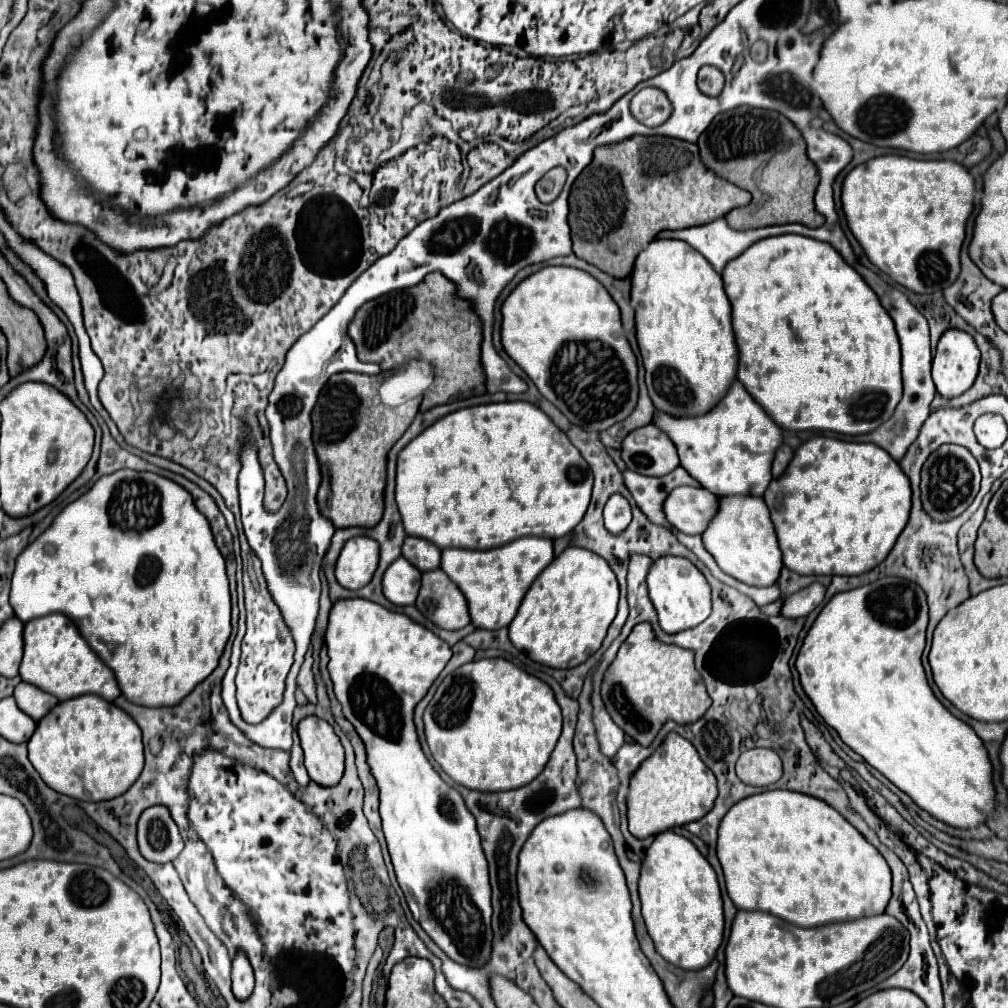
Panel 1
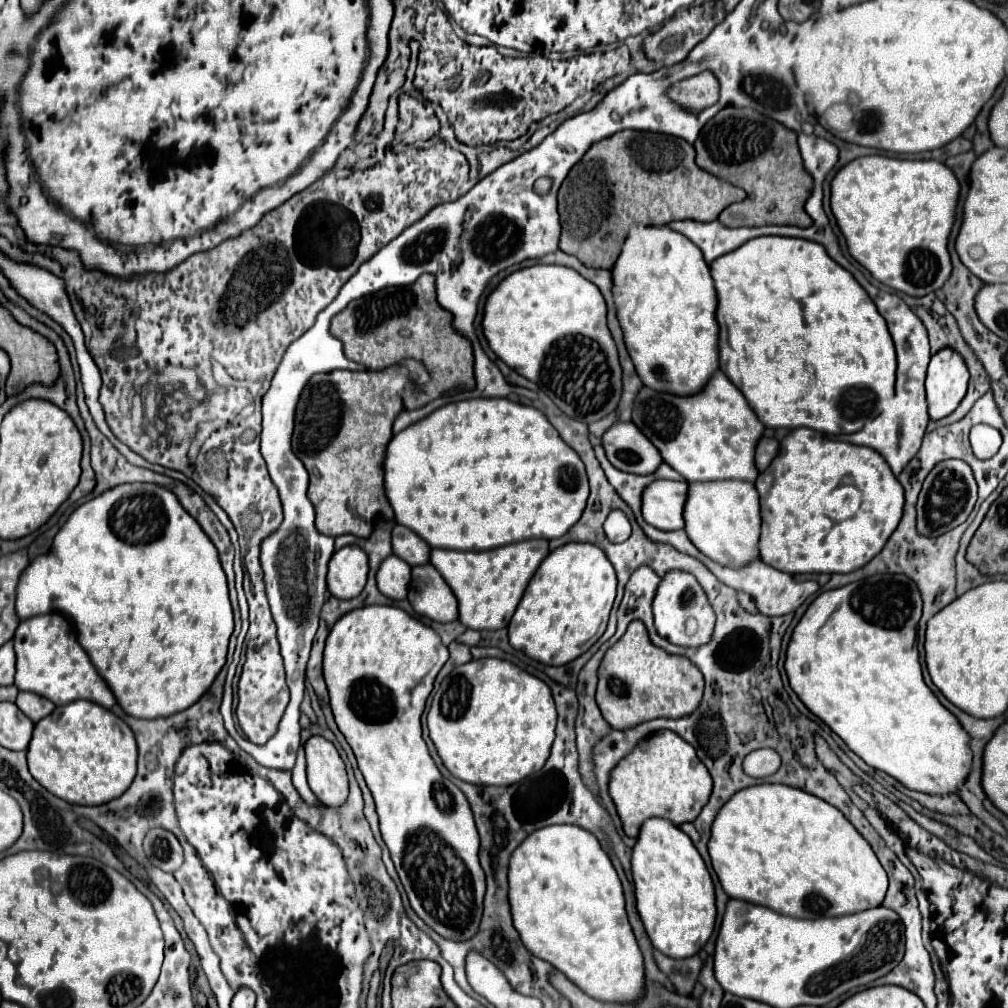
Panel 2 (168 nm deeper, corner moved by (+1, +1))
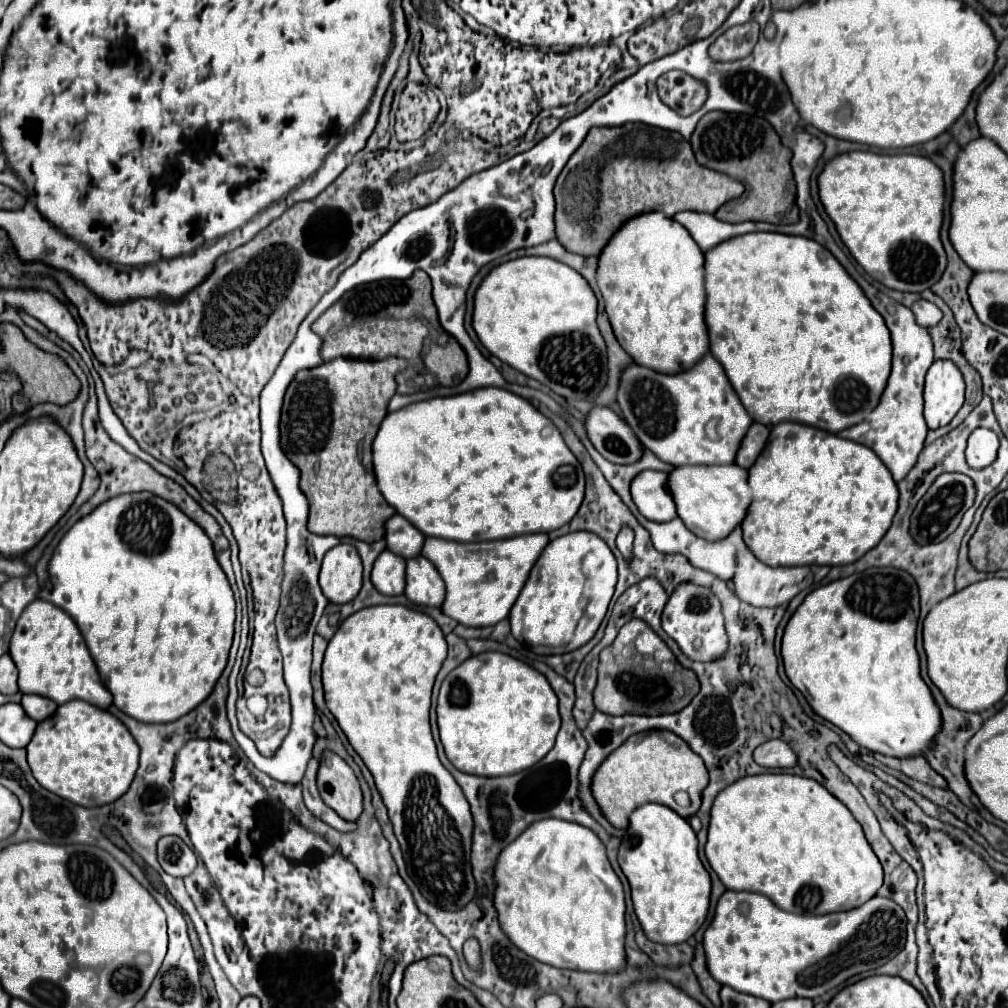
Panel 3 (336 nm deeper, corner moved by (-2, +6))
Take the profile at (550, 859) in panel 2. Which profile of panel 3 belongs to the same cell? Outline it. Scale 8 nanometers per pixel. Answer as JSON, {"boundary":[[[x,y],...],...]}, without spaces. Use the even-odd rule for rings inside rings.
{"boundary":[[[562,819],[536,821],[510,847],[494,867],[498,889],[494,905],[510,941],[526,955],[560,969],[586,973],[620,973],[626,967],[626,903],[624,889],[614,873],[598,835],[578,823]]]}

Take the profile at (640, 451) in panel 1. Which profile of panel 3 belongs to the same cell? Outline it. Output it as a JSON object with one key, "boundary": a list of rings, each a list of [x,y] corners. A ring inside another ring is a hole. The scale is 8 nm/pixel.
{"boundary":[[[594,407],[588,413],[586,431],[598,453],[612,463],[630,465],[644,453],[644,447],[632,427],[608,407]]]}

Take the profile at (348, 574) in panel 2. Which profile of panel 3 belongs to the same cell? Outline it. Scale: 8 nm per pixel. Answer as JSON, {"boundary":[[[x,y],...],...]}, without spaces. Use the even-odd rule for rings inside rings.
{"boundary":[[[340,543],[326,553],[320,585],[330,603],[350,603],[362,587],[362,561],[354,545]]]}

